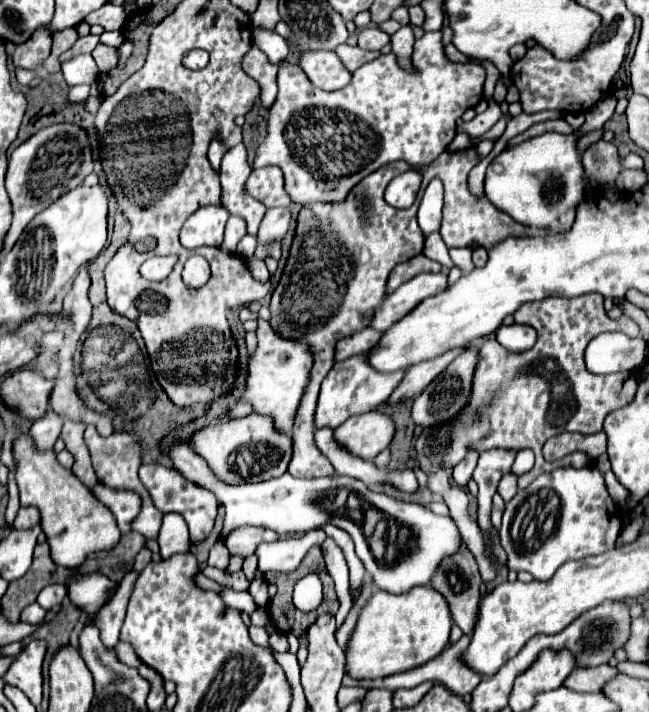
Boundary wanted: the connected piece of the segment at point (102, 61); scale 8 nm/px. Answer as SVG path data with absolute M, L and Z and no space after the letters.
M98 44L98 48L92 50L92 58L96 60L99 72L106 72L105 69L109 68L109 65L113 61L118 61L118 49L104 44Z

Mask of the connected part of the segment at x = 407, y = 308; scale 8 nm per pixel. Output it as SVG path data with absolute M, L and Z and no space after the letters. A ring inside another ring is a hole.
M418 274L410 282L402 284L394 294L390 294L380 308L376 308L372 328L388 330L400 318L410 314L424 298L444 292L448 286L446 274Z

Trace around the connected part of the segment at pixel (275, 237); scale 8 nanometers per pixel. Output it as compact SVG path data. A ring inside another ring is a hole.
M270 208L266 212L258 230L258 246L254 252L258 260L265 261L270 256L268 244L282 242L282 238L286 236L290 228L290 220L292 220L292 214L288 212L290 212L288 208Z

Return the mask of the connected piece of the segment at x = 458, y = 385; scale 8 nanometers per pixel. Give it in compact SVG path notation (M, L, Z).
M470 346L464 354L460 354L420 396L414 398L414 406L412 406L412 418L418 426L422 428L430 428L436 424L446 422L448 418L456 416L468 402L470 396L470 388L472 388L472 374L478 362L478 352L474 346Z

